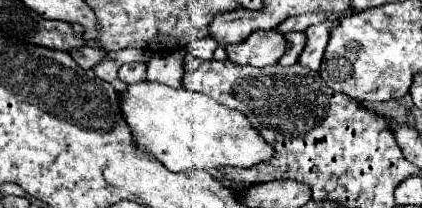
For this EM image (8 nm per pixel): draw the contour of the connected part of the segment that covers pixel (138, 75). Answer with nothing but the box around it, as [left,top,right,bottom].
[119,63,147,85]

